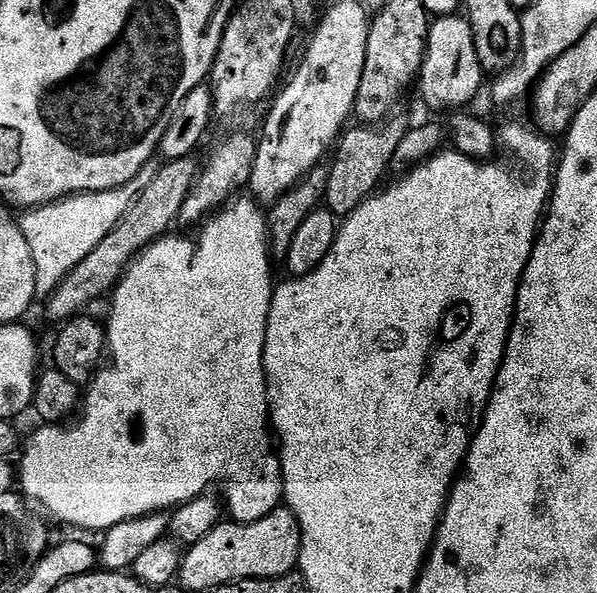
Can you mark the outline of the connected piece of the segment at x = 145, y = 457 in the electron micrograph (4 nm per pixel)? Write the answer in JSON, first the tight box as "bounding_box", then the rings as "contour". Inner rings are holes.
{"bounding_box":[18,200,284,531],"contour":[[[233,200],[203,226],[205,229],[201,231],[196,245],[188,237],[165,235],[148,246],[133,261],[130,268],[124,272],[124,278],[110,294],[112,309],[106,320],[108,334],[106,364],[88,382],[82,397],[82,412],[68,424],[41,424],[39,426],[41,429],[25,445],[23,442],[22,452],[19,454],[20,465],[18,461],[19,492],[29,502],[37,501],[50,516],[57,517],[62,524],[77,525],[80,529],[86,529],[85,531],[107,531],[124,520],[147,517],[149,513],[168,511],[184,505],[201,494],[207,494],[212,489],[211,485],[219,483],[220,477],[225,481],[222,497],[231,520],[241,523],[257,521],[281,508],[284,501],[284,476],[279,456],[274,452],[273,438],[270,436],[268,384],[264,374],[266,323],[274,292],[274,280],[272,281],[274,258],[270,252],[265,210],[255,200],[240,200]]]}

